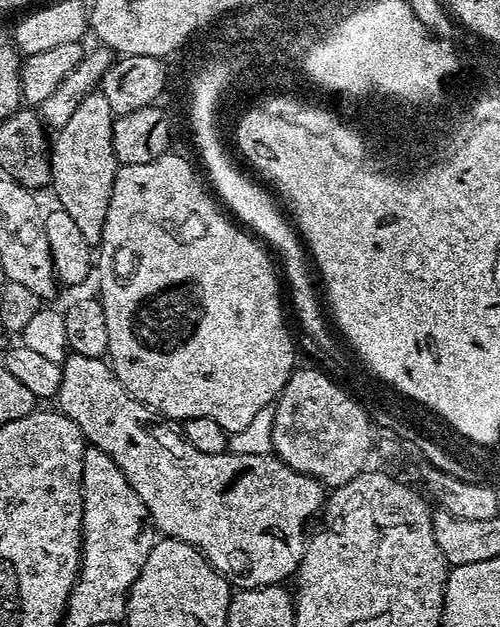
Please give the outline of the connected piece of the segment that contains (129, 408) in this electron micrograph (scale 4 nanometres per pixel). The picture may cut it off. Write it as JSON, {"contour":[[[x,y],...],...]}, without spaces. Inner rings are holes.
{"contour":[[[73,353],[67,355],[62,364],[62,384],[56,403],[62,414],[76,421],[89,446],[108,453],[108,457],[120,465],[120,473],[124,473],[128,485],[136,489],[136,497],[144,501],[150,514],[150,523],[159,536],[184,541],[195,547],[238,589],[273,587],[285,584],[289,575],[290,578],[297,576],[298,566],[302,564],[302,555],[306,551],[302,522],[317,511],[319,514],[324,503],[324,487],[317,479],[292,469],[273,453],[200,453],[200,449],[188,442],[181,430],[173,431],[165,427],[170,425],[164,422],[163,416],[126,392],[106,359]]]}

